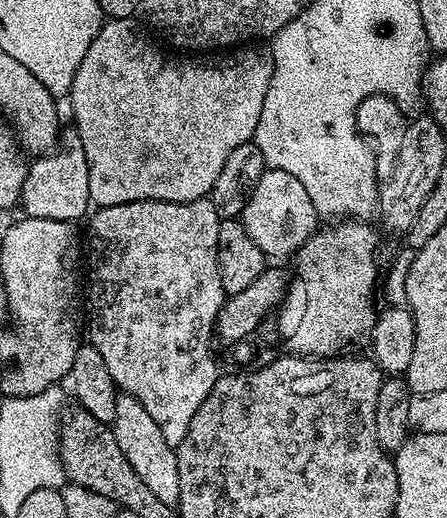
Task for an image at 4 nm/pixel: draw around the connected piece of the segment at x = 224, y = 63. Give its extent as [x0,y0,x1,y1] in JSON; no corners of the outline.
[67,17,273,207]

